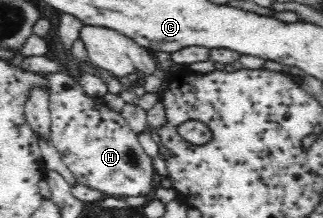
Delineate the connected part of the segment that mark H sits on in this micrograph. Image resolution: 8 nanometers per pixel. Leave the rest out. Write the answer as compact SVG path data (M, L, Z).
M66 73L44 75L49 78L52 93L50 95L51 139L50 142L61 154L65 165L77 177L80 185L96 189L112 199L122 197L147 197L156 187L158 175L149 155L137 140L137 133L131 129L127 120L111 110L100 98L88 94L76 79Z

